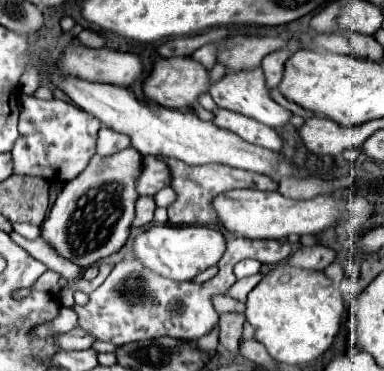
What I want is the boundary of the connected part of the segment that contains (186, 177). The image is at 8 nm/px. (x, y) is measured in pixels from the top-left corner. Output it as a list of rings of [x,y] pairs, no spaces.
[[[167,158],[165,160],[169,164],[169,168],[173,170],[173,190],[177,192],[177,200],[167,208],[168,220],[171,224],[205,224],[205,226],[215,226],[219,224],[217,218],[213,218],[213,208],[211,208],[211,200],[213,196],[233,190],[233,188],[243,188],[243,182],[259,188],[259,190],[277,190],[277,182],[273,178],[267,178],[263,174],[255,174],[255,172],[245,172],[239,168],[229,168],[223,164],[205,164],[205,166],[189,166],[185,162]]]

